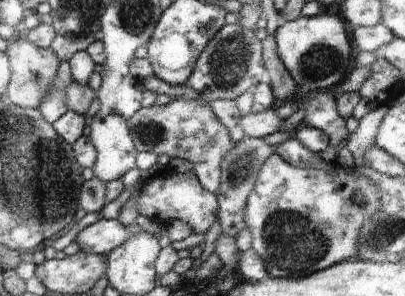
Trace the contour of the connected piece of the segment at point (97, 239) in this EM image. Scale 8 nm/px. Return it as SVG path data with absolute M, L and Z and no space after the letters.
M102 218L81 230L75 241L86 254L106 255L124 244L131 234L118 219Z

